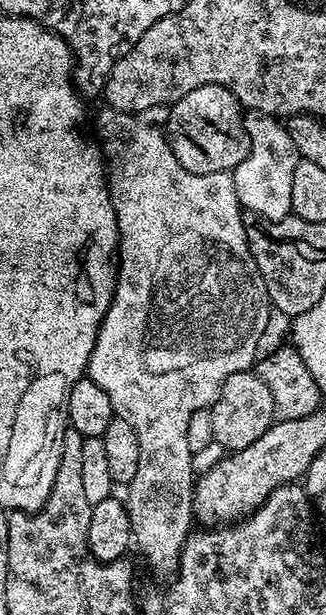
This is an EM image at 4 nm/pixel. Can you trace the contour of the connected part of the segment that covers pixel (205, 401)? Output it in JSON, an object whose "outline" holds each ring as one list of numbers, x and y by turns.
{"outline":[[104,109,104,112,96,119,97,133,95,132,95,134,98,136,98,143,102,148,106,164,108,192,114,205,120,238,118,240,116,293,112,296,112,304,100,326,86,375,87,378,93,379,98,385,98,389,102,389,102,393,106,393,106,397,110,397,113,416,127,421,134,428,134,434,138,436,138,473,134,473,134,481,126,484,126,491,128,491,126,506,132,526,132,537,135,546,137,548,140,546,140,551,144,554,149,569,156,575,172,577,180,568,180,554,184,548,184,542,194,530,192,513,192,489,194,486,192,459,194,459,194,452,186,441,186,429,190,429,190,419,194,417,194,413,209,410,215,403,220,396,220,390,226,377,239,371,247,371,257,362,256,350,259,349,260,338,263,337,264,330,268,327,270,304,266,281,262,281,262,273,258,273,258,265,250,253,250,245,244,228,246,215,238,201,238,193,234,189,231,174,223,171,222,173,195,175,182,169,178,157,174,157,174,153,170,149,168,136,159,126,155,127,154,124,147,123,144,119,147,118,130,111,113,111,111,109]]}

